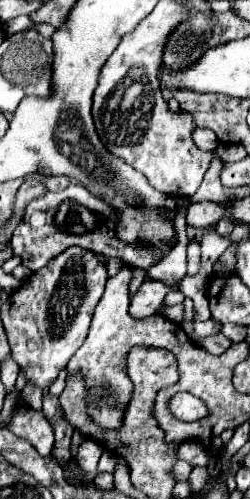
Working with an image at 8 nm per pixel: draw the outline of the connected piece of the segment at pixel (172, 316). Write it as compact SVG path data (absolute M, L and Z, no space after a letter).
M183 304L175 306L162 306L160 313L170 321L173 321L177 324L182 322L184 315L184 306Z

